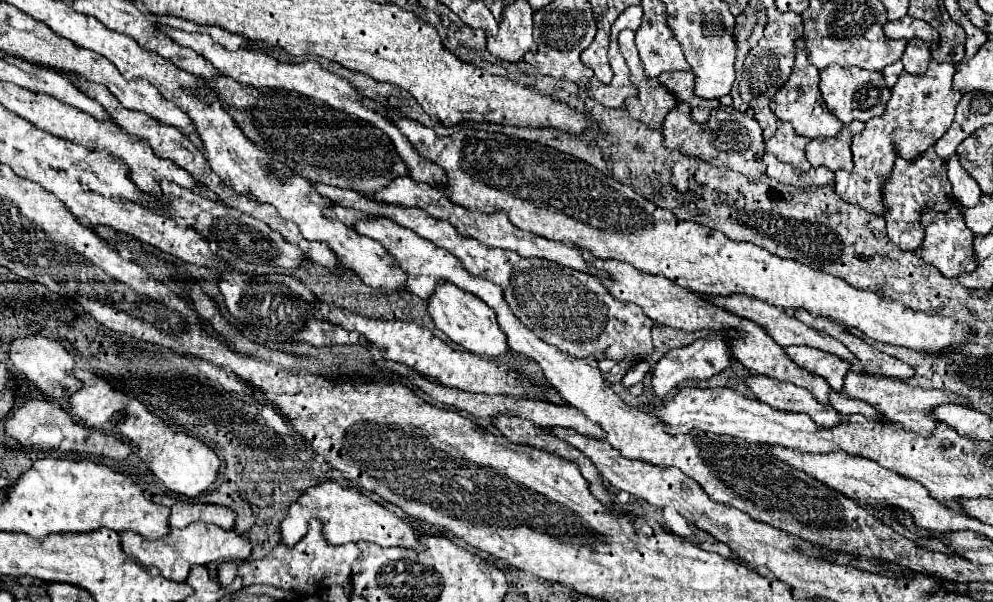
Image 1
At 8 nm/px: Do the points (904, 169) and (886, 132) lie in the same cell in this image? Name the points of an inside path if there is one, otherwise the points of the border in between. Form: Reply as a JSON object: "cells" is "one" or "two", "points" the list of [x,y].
{"cells":"two","points":[[883,217],[885,207],[881,190],[889,174],[891,174],[896,155],[900,154],[903,158],[913,159],[927,150],[927,148],[934,146]]}

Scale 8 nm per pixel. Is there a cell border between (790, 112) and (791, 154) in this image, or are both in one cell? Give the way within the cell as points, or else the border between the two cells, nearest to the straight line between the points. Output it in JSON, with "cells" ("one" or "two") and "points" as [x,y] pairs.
{"cells":"two","points":[[778,121],[785,121],[791,123],[797,134],[800,134],[801,136],[806,136],[810,139]]}

